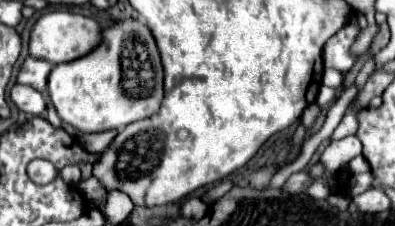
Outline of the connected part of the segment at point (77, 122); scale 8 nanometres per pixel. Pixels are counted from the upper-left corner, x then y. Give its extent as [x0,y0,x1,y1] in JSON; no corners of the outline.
[48,20,164,134]

